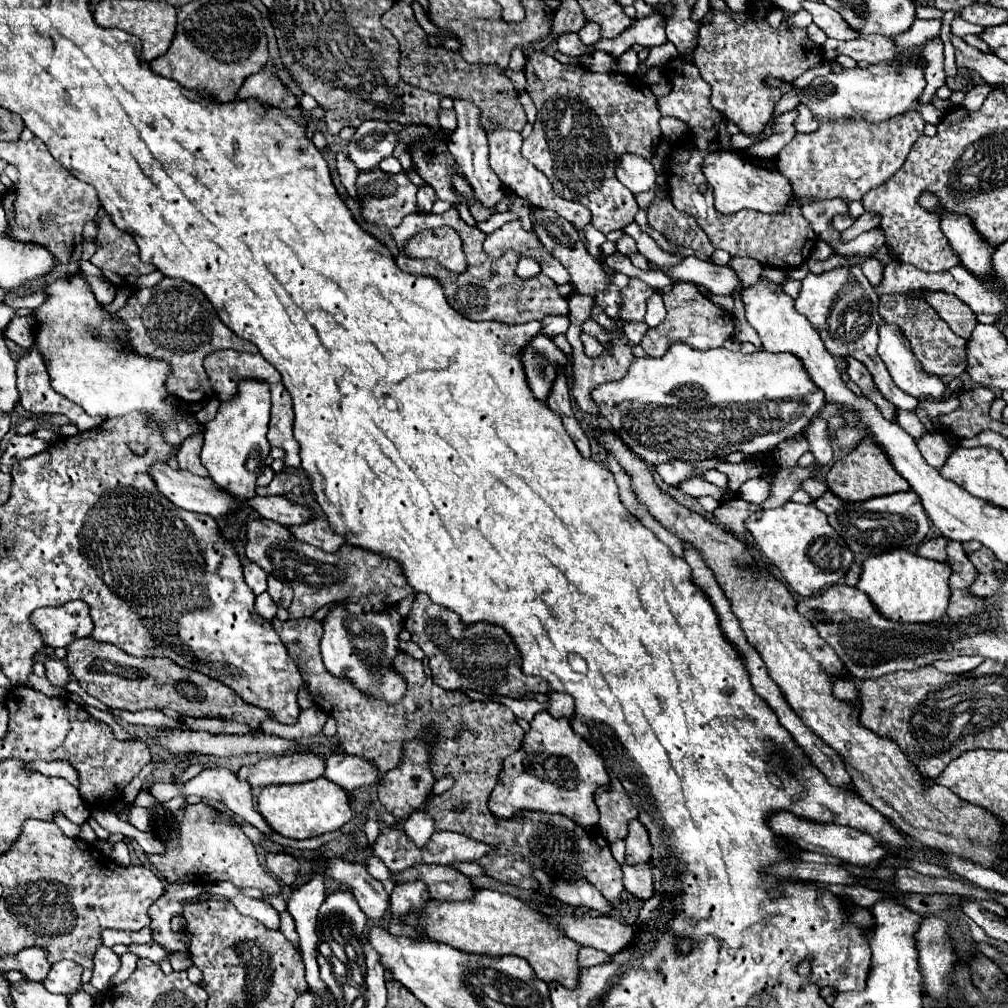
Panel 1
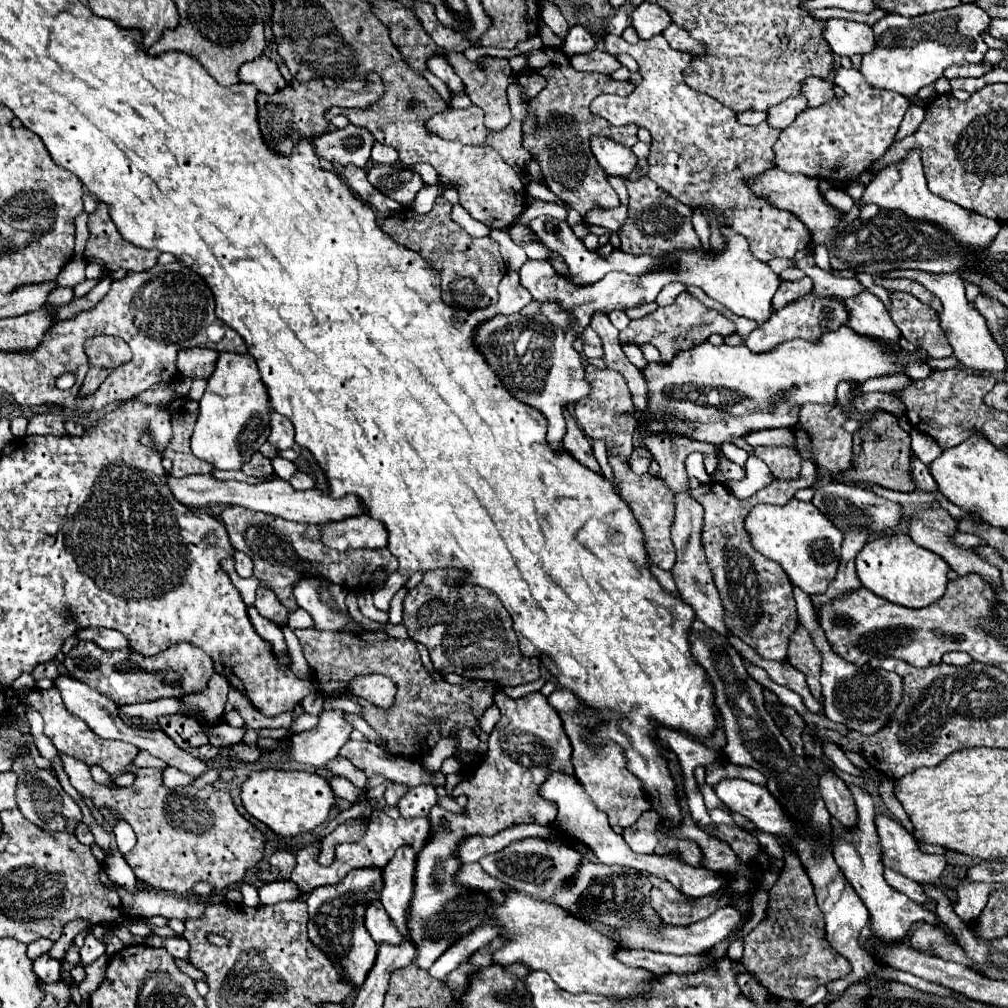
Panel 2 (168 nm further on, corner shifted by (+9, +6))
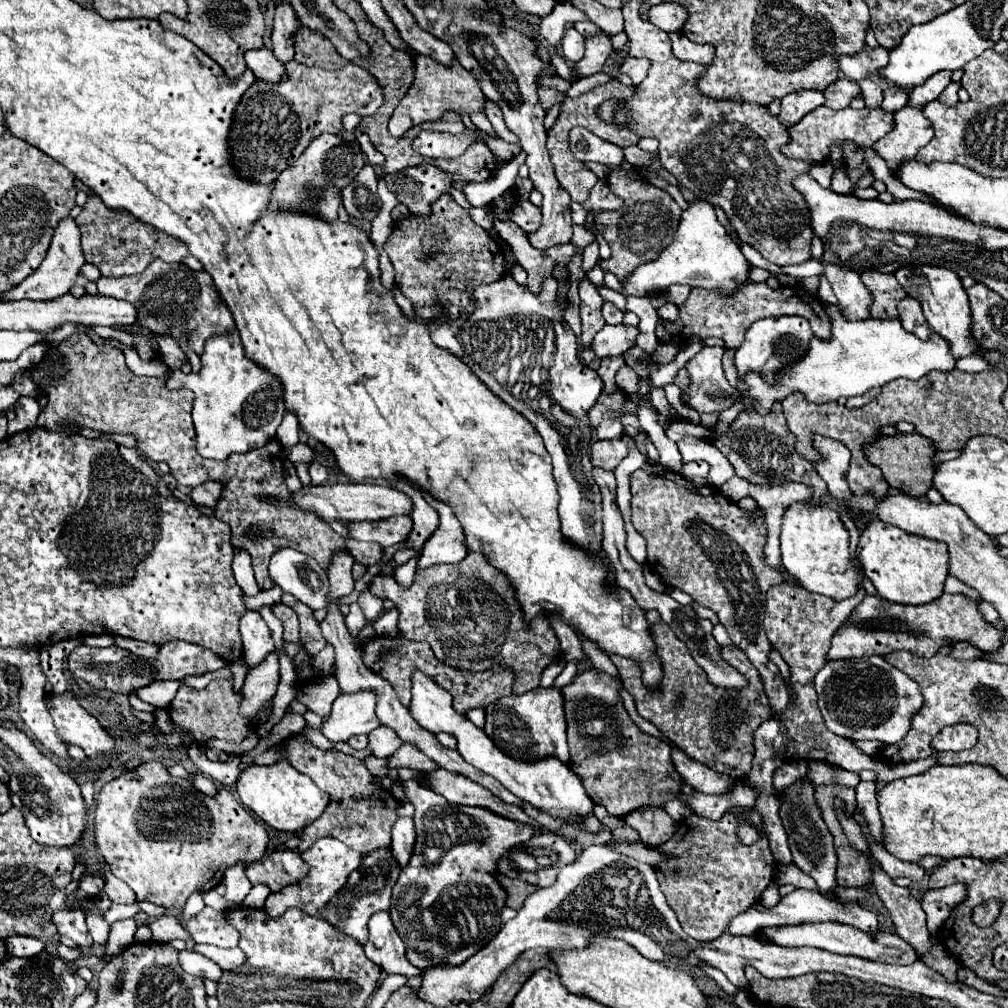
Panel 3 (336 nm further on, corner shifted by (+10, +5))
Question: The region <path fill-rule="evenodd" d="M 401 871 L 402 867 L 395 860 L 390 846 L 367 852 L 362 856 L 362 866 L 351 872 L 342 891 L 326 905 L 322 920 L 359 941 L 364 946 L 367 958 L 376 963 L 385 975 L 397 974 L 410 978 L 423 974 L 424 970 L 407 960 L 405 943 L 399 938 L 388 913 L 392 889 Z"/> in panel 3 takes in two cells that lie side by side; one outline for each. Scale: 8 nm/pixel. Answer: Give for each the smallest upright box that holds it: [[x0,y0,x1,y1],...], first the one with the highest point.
[[322,846,402,946],[364,911,424,978]]

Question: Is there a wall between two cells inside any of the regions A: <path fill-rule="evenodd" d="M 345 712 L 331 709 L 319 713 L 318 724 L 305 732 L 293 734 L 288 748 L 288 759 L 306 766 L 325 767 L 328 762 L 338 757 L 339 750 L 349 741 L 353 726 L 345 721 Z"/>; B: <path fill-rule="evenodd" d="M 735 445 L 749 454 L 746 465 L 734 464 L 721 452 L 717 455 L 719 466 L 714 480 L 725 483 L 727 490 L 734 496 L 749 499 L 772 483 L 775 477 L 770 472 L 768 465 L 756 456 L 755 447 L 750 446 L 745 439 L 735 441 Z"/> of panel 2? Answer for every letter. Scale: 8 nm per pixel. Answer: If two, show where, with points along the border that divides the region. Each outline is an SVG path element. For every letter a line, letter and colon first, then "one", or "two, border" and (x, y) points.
A: one
B: two, border (743, 466), (745, 473), (740, 479), (728, 480), (725, 483)

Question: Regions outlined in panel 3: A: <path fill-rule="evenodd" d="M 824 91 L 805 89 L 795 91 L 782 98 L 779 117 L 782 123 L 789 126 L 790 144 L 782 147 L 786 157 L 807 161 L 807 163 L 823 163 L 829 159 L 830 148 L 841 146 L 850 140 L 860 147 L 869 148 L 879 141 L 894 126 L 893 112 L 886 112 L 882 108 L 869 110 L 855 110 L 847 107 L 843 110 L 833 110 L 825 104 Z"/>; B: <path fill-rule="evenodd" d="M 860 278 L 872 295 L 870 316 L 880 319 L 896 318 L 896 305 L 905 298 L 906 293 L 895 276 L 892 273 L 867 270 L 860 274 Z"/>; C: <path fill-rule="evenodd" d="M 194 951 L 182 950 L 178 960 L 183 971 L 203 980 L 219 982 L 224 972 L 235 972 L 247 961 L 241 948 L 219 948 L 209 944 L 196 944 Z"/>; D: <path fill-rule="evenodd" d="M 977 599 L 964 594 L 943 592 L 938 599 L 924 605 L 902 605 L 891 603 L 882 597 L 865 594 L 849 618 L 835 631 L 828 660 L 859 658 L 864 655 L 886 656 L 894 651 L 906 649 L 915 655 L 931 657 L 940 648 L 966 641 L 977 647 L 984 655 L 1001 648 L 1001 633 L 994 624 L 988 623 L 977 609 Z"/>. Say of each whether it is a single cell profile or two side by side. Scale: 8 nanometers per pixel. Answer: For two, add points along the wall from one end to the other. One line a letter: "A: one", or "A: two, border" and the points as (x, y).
A: two, border (823, 106), (817, 106), (789, 126)
B: one
C: two, border (194, 951), (204, 954), (224, 971)
D: one

